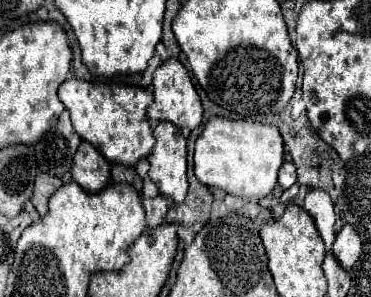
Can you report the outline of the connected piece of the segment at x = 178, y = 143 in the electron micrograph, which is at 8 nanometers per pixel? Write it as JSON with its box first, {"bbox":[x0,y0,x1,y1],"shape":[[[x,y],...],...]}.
{"bbox":[150,121,188,203],"shape":[[[168,121],[154,127],[156,147],[150,153],[150,179],[160,193],[174,203],[182,203],[188,191],[186,179],[186,139],[180,129]]]}

